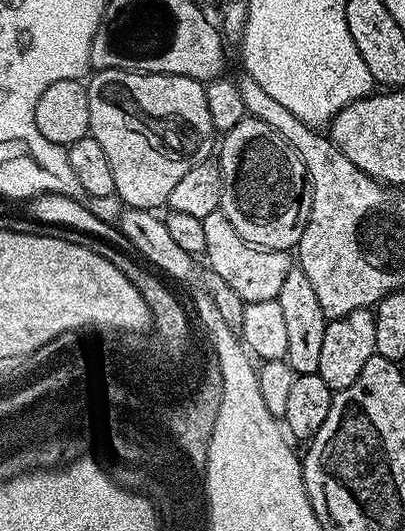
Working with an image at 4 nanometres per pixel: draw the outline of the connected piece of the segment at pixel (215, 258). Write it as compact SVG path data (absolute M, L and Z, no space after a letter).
M220 210L202 219L202 230L206 236L203 258L207 266L218 273L218 277L222 277L222 281L226 281L226 285L230 285L234 293L238 293L238 297L242 297L245 303L279 299L282 284L286 282L286 273L294 269L294 259L289 252L255 247L253 243L247 243L242 237L238 237L234 225L226 221Z

